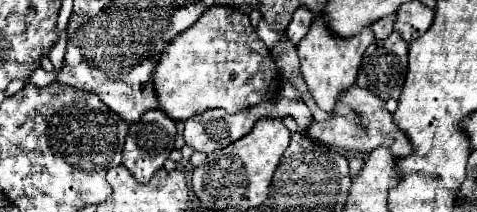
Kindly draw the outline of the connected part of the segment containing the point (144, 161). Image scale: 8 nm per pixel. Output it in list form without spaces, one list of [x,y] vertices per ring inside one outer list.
[[[150,110],[130,126],[130,132],[122,150],[122,164],[130,170],[130,174],[138,182],[148,182],[154,176],[154,172],[158,172],[168,160],[174,148],[174,140],[176,140],[176,122],[170,120],[162,110]]]

